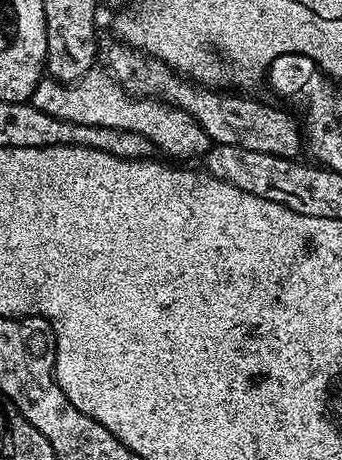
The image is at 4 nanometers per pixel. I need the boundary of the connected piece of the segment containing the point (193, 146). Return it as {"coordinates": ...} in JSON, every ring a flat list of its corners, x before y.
{"coordinates":[[98,68,90,70,78,82,56,82,49,76,43,77,34,90,32,105,40,108,40,112,48,112,48,116,56,116,60,120,136,132,152,140,161,153,163,150,171,154,174,160,201,159,212,145,210,137,191,114,176,110,157,98,136,98,111,74]]}

